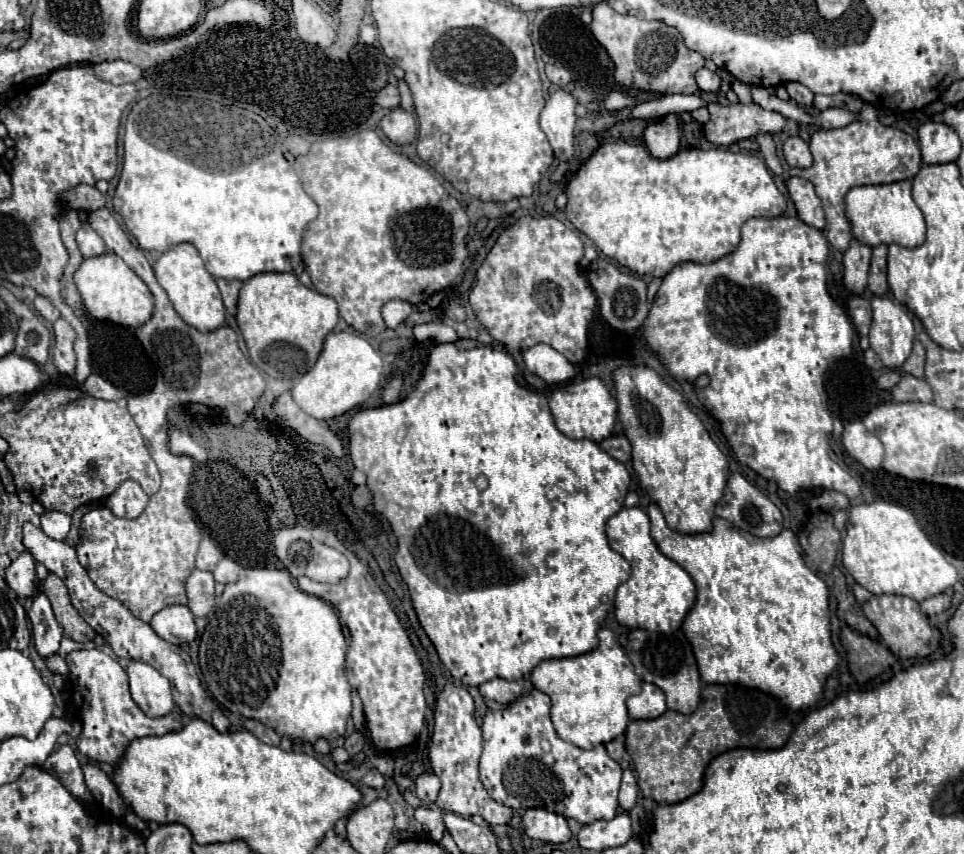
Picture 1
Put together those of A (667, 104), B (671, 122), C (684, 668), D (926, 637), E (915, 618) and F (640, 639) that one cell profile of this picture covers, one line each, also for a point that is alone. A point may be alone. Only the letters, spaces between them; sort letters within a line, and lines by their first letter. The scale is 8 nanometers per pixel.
A
B
C F
D E

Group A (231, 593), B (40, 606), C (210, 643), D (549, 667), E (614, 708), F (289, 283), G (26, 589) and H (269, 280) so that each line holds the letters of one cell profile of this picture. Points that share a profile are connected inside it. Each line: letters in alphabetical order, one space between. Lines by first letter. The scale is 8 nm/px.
A C
B
D E
F H
G

